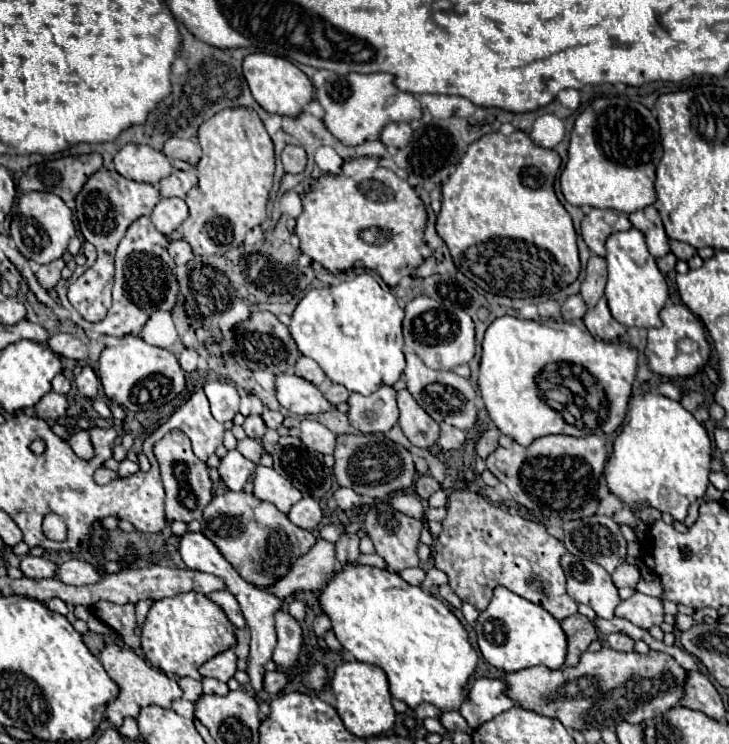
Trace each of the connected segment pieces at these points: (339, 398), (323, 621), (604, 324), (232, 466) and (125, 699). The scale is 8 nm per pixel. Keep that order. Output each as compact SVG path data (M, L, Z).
M326 381L326 383L322 385L322 391L324 391L326 399L328 399L332 405L344 403L344 401L350 397L350 391L348 391L344 385L338 385L338 383L332 383L332 381Z
M318 615L316 619L314 619L314 633L316 633L316 637L320 637L320 639L324 639L324 635L326 635L326 631L330 629L330 619L326 617L326 615Z
M602 297L592 309L586 311L586 315L584 315L584 325L588 327L588 331L590 331L592 335L598 335L598 337L604 339L604 341L612 341L612 339L620 337L620 335L626 331L626 327L620 325L620 323L610 315L610 309L608 309L608 303L606 303L604 297Z
M234 449L234 451L228 451L226 457L220 459L218 473L220 473L220 479L226 483L228 489L240 491L240 489L244 489L250 473L254 473L254 467L256 465L252 461L248 461L244 455L240 455Z
M110 641L110 643L100 651L100 661L102 661L106 673L110 675L110 679L116 681L116 685L120 687L118 699L106 707L106 717L108 717L108 721L110 721L112 725L116 725L116 727L122 725L124 717L136 717L142 707L158 705L158 707L168 709L170 703L180 698L183 694L176 679L168 677L168 675L162 673L160 669L148 665L148 663L146 663L142 657L138 657L132 649L124 647L124 645L120 645L120 643Z

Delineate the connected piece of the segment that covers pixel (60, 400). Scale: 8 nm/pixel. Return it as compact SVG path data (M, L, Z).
M54 391L46 393L36 405L34 405L34 411L40 419L60 419L66 415L66 407L68 407L68 401L64 395L58 395Z

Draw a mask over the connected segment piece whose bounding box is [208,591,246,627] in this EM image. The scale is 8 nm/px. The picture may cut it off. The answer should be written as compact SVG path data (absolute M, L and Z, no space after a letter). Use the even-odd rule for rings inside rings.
M214 591L214 593L208 595L208 597L224 609L224 613L226 613L228 619L234 623L234 627L244 627L244 625L246 625L244 617L240 615L240 605L238 605L236 597L234 597L230 591Z

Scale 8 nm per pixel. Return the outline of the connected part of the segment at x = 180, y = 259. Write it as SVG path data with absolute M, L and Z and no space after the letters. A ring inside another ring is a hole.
M172 241L168 247L168 253L176 265L184 265L192 259L192 247L186 241Z

